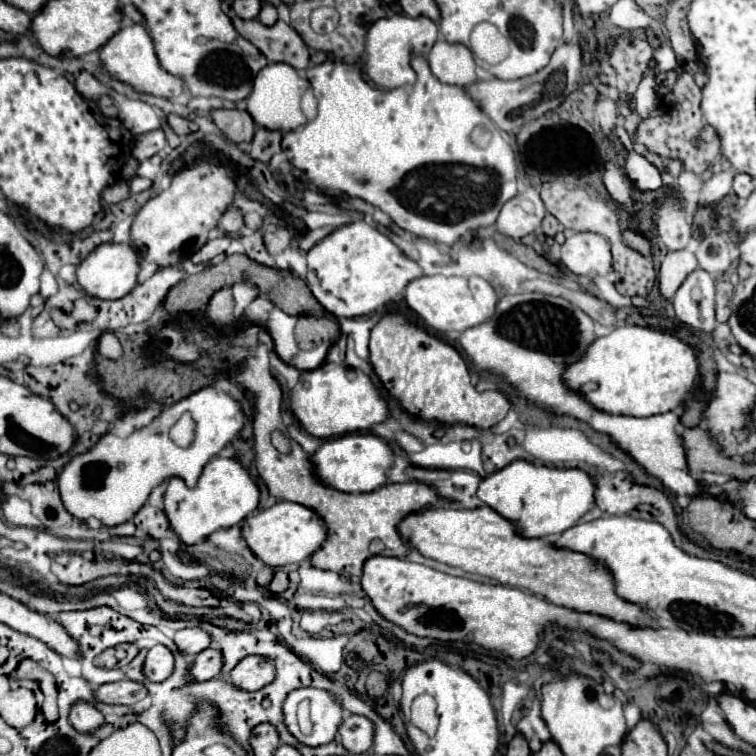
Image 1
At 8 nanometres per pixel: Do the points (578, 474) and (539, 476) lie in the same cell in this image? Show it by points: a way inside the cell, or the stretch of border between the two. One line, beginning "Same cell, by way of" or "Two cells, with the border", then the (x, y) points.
Same cell, by way of (556, 489)

